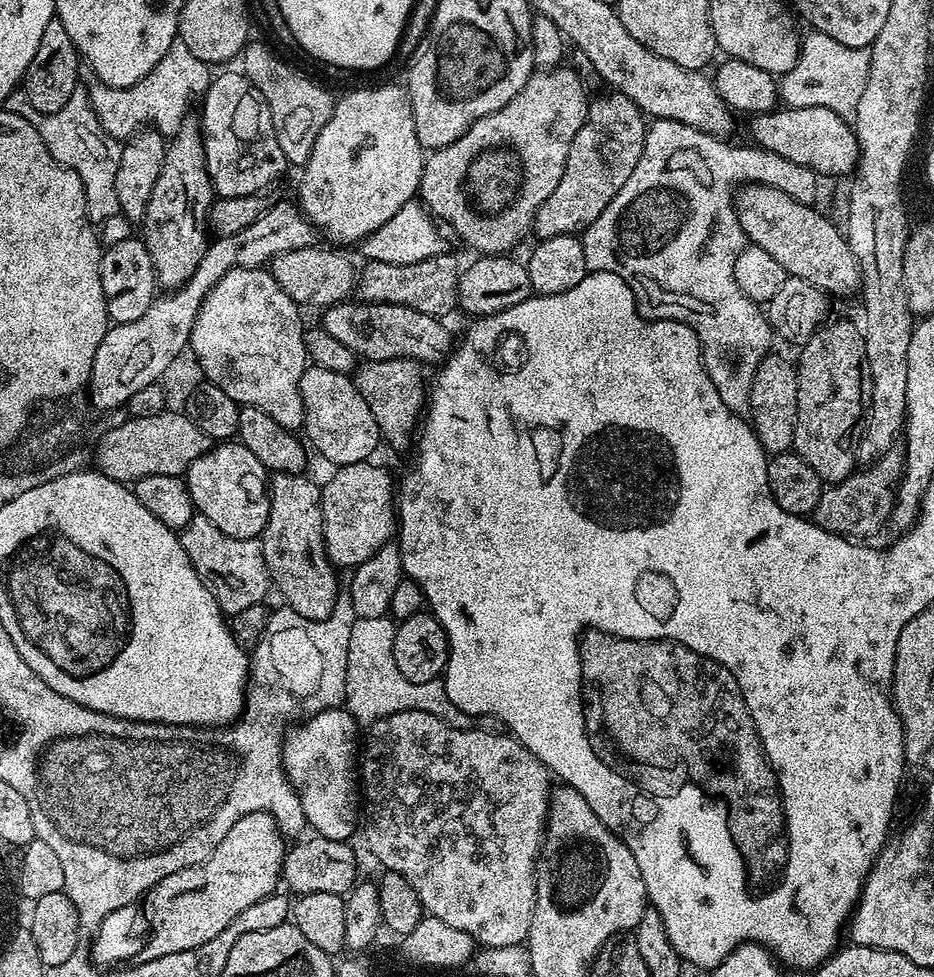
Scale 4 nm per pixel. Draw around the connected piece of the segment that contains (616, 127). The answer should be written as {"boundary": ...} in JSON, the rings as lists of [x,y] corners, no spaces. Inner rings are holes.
{"boundary":[[[611,90],[604,93],[605,96],[597,95],[597,100],[595,97],[589,103],[586,122],[582,130],[574,134],[574,142],[570,142],[570,154],[566,154],[562,178],[558,186],[554,186],[550,198],[538,206],[538,214],[534,214],[531,231],[534,236],[536,232],[537,241],[583,233],[594,222],[594,218],[598,218],[606,206],[610,206],[614,194],[626,186],[626,178],[630,178],[644,157],[644,113],[630,98],[626,98],[626,94]]]}

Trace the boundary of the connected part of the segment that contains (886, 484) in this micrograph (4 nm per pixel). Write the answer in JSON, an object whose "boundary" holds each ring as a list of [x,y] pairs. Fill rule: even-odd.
{"boundary":[[[893,446],[889,452],[882,454],[875,462],[869,463],[868,468],[857,470],[846,480],[840,483],[825,487],[818,498],[818,506],[813,510],[811,519],[815,527],[825,533],[833,532],[836,536],[853,536],[856,540],[868,540],[871,536],[876,536],[884,527],[889,527],[892,519],[892,507],[896,505],[896,489],[900,482],[900,477],[904,474],[904,454],[899,447]]]}

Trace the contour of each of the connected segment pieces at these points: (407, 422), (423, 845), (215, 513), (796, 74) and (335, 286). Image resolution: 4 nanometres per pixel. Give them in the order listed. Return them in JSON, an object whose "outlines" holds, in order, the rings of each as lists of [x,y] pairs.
{"outlines":[[[[410,358],[364,360],[361,365],[354,372],[356,389],[362,394],[366,406],[370,406],[370,414],[374,414],[374,422],[378,422],[381,437],[396,448],[411,449],[414,433],[422,423],[422,413],[426,408],[425,369],[420,361]]],[[[406,710],[405,712],[390,714],[382,717],[381,720],[374,721],[367,729],[368,737],[362,740],[362,755],[358,760],[358,772],[362,777],[362,836],[364,832],[364,840],[368,843],[370,851],[376,855],[376,860],[381,865],[381,869],[389,872],[397,872],[402,874],[402,878],[406,878],[406,882],[410,882],[410,886],[414,888],[414,894],[418,894],[418,898],[422,902],[425,913],[434,918],[441,919],[448,926],[452,926],[455,930],[465,931],[477,945],[483,946],[485,949],[505,948],[506,946],[514,946],[515,944],[524,944],[528,938],[530,930],[530,918],[534,912],[534,898],[536,897],[536,866],[540,860],[540,849],[544,843],[544,830],[548,818],[548,797],[550,795],[550,787],[548,788],[548,780],[550,781],[550,773],[546,765],[543,764],[534,754],[530,754],[530,750],[526,750],[526,746],[522,746],[519,740],[511,734],[500,732],[483,732],[479,726],[473,726],[466,729],[456,729],[454,726],[448,725],[446,722],[439,720],[433,714],[423,713],[422,710]]],[[[239,442],[217,443],[209,452],[202,454],[202,458],[198,458],[188,467],[186,483],[190,490],[193,509],[199,515],[210,518],[210,522],[214,522],[214,526],[218,526],[222,534],[230,534],[230,538],[254,540],[263,533],[268,517],[270,473],[262,466],[262,462],[258,462],[258,458],[254,458],[254,454],[250,454],[250,450],[246,450],[244,444]]],[[[812,30],[809,31],[809,36],[805,35],[800,41],[800,57],[798,62],[794,62],[794,66],[788,72],[783,73],[779,77],[778,83],[780,86],[780,99],[789,108],[805,108],[806,106],[822,106],[829,108],[841,114],[855,113],[859,100],[862,99],[862,90],[866,90],[866,78],[870,74],[870,58],[872,57],[871,51],[867,48],[855,48],[854,46],[842,46],[842,42],[838,42],[834,38],[830,38],[830,34],[822,34],[821,32]]],[[[313,246],[278,254],[270,265],[272,277],[282,285],[286,294],[290,294],[295,304],[305,309],[323,310],[329,308],[331,304],[339,304],[349,299],[356,287],[357,265],[352,265],[340,252],[331,252],[328,248],[320,247]]]]}

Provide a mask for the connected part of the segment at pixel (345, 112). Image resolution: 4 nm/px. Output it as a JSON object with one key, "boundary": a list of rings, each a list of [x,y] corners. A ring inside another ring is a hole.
{"boundary":[[[388,84],[385,88],[360,88],[335,101],[332,116],[322,126],[310,158],[302,166],[298,203],[304,215],[332,240],[355,245],[378,230],[382,222],[390,222],[402,206],[420,191],[420,179],[426,159],[414,130],[414,114],[403,87]]]}

